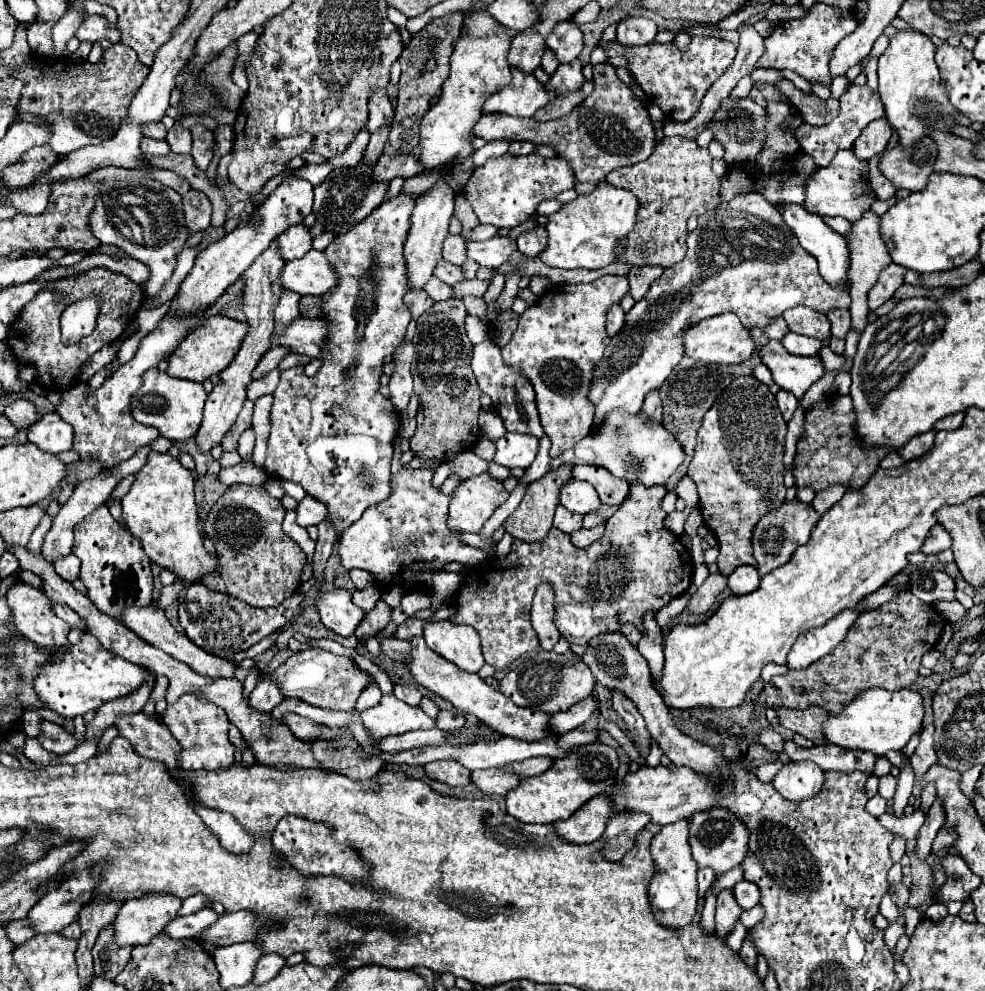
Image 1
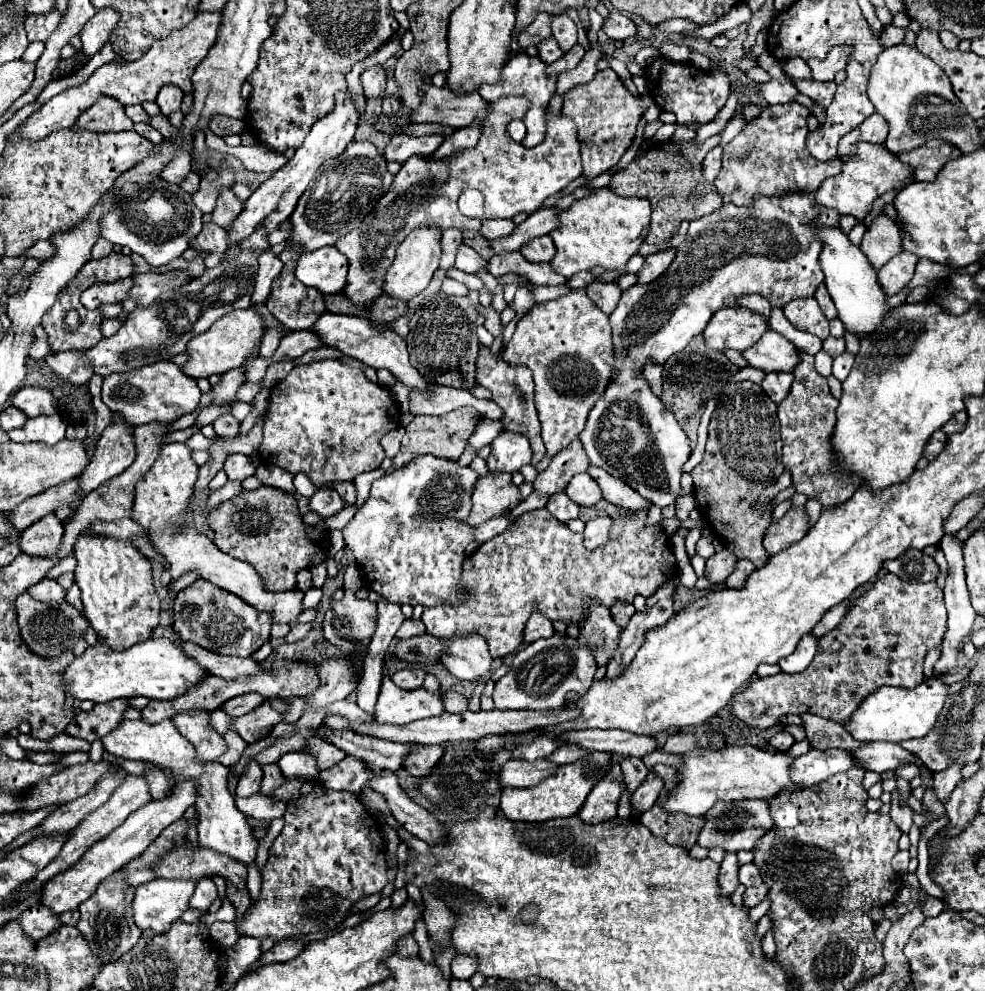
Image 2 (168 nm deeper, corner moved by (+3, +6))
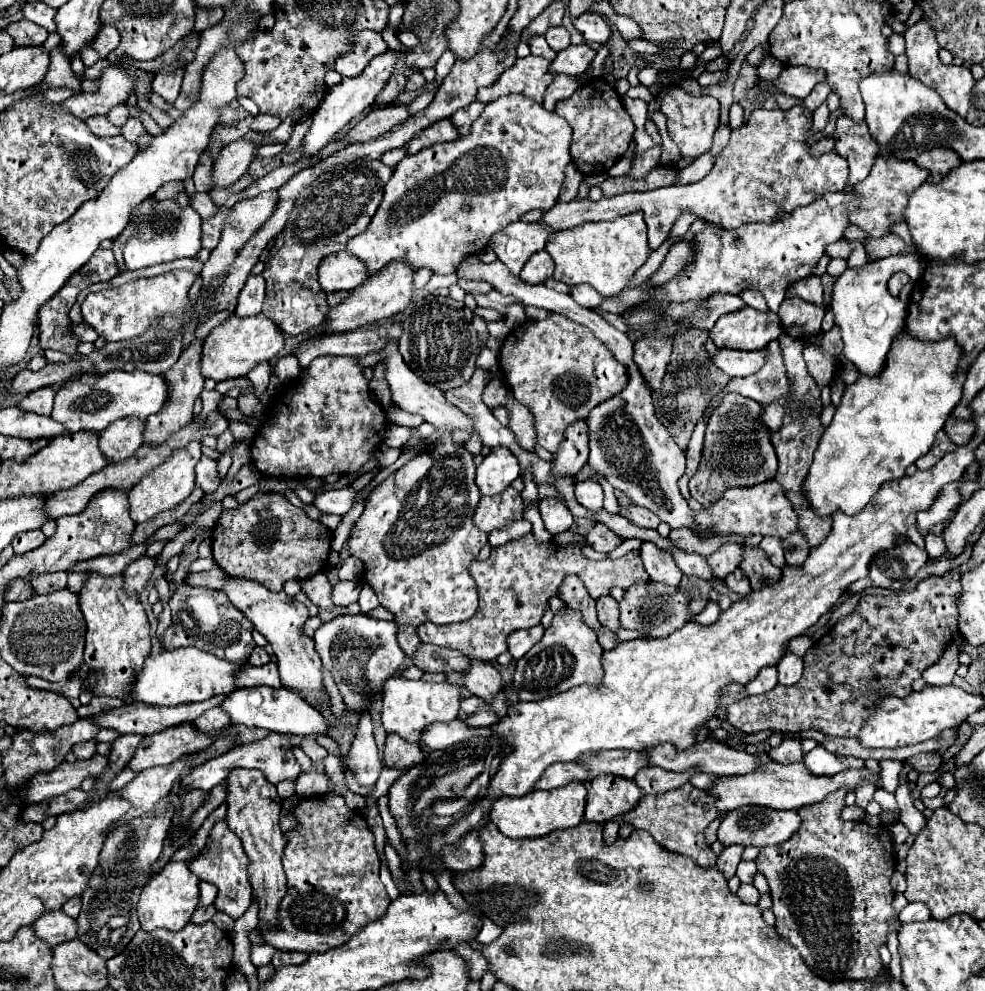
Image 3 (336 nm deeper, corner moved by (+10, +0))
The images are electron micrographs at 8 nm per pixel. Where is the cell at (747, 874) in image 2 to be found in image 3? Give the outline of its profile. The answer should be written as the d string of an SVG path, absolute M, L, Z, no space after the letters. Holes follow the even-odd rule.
M741 860L739 866L737 866L737 876L741 880L741 884L751 884L753 878L757 874L757 868L755 868L755 862L745 862Z

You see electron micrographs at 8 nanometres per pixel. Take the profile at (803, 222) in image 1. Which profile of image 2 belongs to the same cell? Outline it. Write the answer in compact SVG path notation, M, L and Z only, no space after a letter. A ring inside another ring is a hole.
M824 228L822 232L818 232L818 236L824 242L824 248L820 254L820 266L822 266L822 272L826 274L824 282L836 304L838 318L842 320L848 334L854 334L856 338L862 340L868 334L874 334L882 326L882 322L890 314L890 310L894 310L894 308L888 304L888 296L882 290L882 286L878 284L876 268L866 260L866 256L860 252L860 248L850 244L848 236L842 230Z

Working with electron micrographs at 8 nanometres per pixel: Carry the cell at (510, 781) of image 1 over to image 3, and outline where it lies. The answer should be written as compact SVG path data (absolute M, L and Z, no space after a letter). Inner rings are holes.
M559 762L559 764L551 764L551 768L547 768L547 772L543 772L543 776L539 778L539 782L535 784L535 790L551 790L551 788L559 788L565 786L567 782L589 782L589 774L585 768L581 768L579 764L571 764L571 762Z

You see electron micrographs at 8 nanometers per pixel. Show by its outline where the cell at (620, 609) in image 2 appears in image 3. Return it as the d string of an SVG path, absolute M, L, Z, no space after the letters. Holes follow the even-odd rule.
M603 596L597 600L597 614L601 626L609 630L619 630L619 604L611 596Z

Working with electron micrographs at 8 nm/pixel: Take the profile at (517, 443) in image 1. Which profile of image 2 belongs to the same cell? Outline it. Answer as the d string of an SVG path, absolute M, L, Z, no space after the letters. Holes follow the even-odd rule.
M504 430L494 442L492 442L492 452L486 460L490 472L520 472L522 466L530 464L532 460L532 450L526 438L522 434L514 434Z

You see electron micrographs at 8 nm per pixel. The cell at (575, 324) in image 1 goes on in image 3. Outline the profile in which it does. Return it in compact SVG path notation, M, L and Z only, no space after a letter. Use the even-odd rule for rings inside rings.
M557 312L513 330L501 346L499 364L513 396L535 416L537 444L551 454L557 452L569 424L585 418L597 404L615 396L627 384L625 366L613 358L601 340L587 326Z

